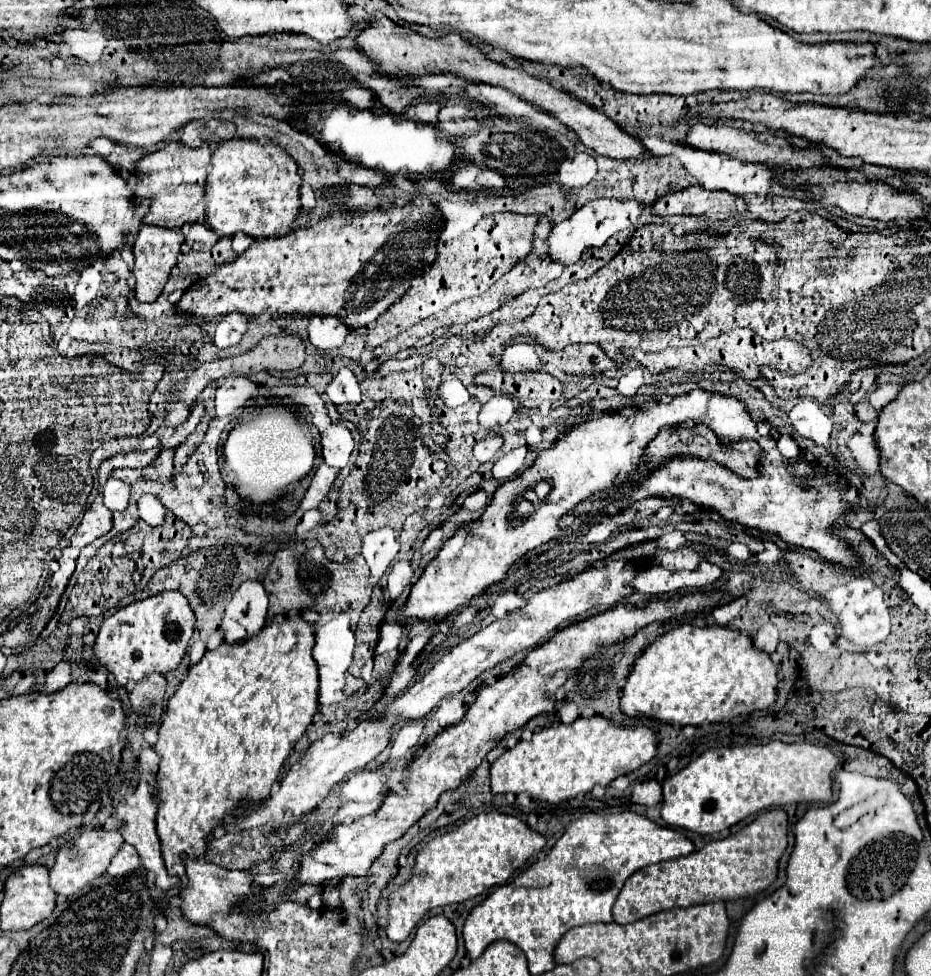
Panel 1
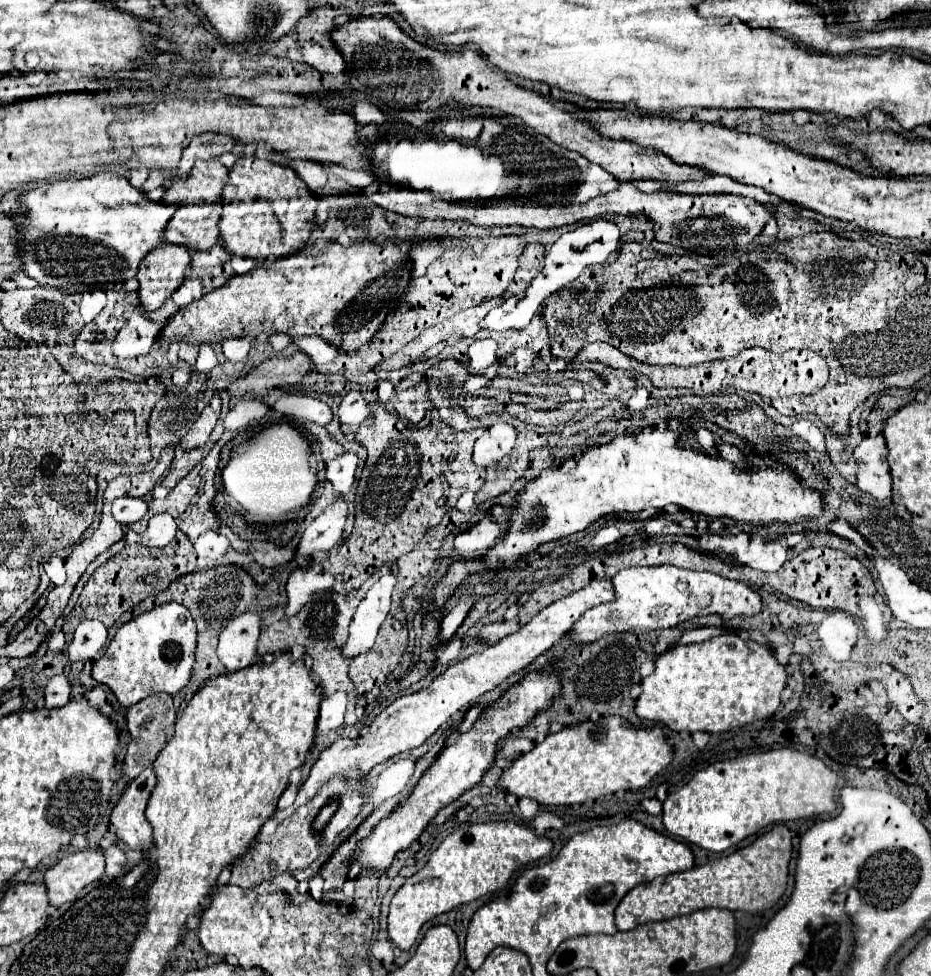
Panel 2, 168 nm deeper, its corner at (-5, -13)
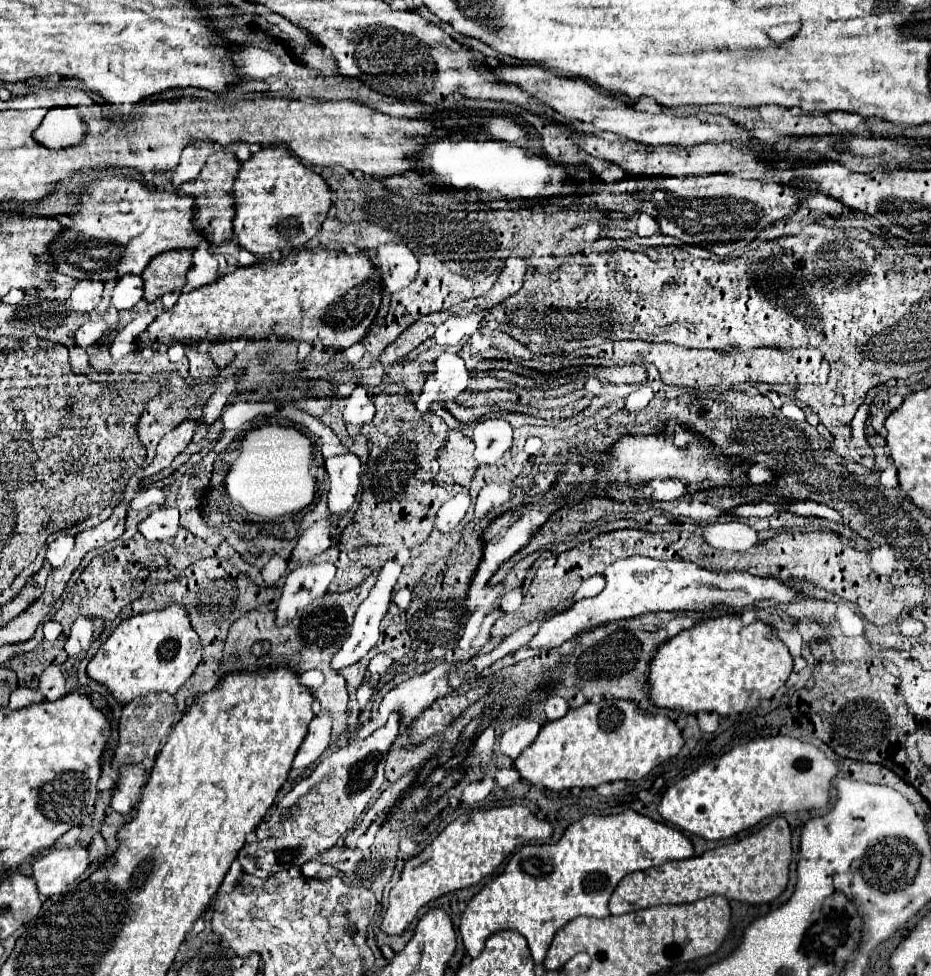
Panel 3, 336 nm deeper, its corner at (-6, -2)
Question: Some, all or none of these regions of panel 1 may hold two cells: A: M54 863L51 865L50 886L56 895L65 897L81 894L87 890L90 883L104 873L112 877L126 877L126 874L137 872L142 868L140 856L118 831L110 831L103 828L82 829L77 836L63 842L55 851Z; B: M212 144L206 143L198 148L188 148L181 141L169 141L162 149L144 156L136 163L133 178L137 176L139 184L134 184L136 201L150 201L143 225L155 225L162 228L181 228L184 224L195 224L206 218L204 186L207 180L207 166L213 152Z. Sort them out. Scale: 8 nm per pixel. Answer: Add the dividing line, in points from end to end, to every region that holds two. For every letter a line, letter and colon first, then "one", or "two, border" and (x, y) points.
A: two, border (124, 842), (108, 863), (106, 872)
B: one

